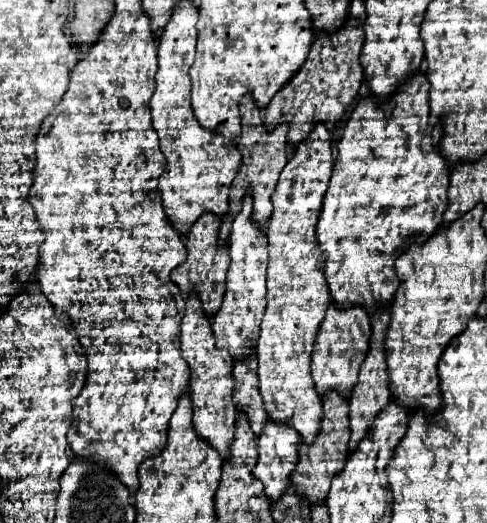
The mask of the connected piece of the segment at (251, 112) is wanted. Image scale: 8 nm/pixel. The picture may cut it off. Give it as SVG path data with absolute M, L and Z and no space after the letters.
M247 94L241 104L239 104L239 110L241 110L241 124L243 126L261 126L261 110L257 108L257 104L253 102L253 98Z

